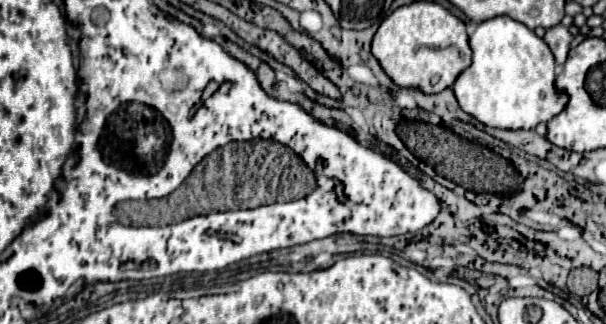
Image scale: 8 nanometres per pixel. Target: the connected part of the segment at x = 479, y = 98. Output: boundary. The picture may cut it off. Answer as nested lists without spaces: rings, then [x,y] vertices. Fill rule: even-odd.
[[[496,16],[492,20],[486,20],[482,24],[478,24],[476,32],[470,36],[470,48],[474,52],[472,56],[472,64],[468,70],[464,70],[452,90],[454,96],[460,104],[460,108],[474,116],[478,122],[482,122],[484,126],[490,128],[502,128],[502,130],[532,130],[536,128],[540,122],[548,122],[550,118],[554,118],[556,114],[560,114],[568,102],[566,94],[558,94],[556,86],[554,86],[554,56],[550,52],[550,48],[546,46],[546,42],[542,38],[538,38],[530,28],[526,28],[524,24],[508,18],[508,16]]]

